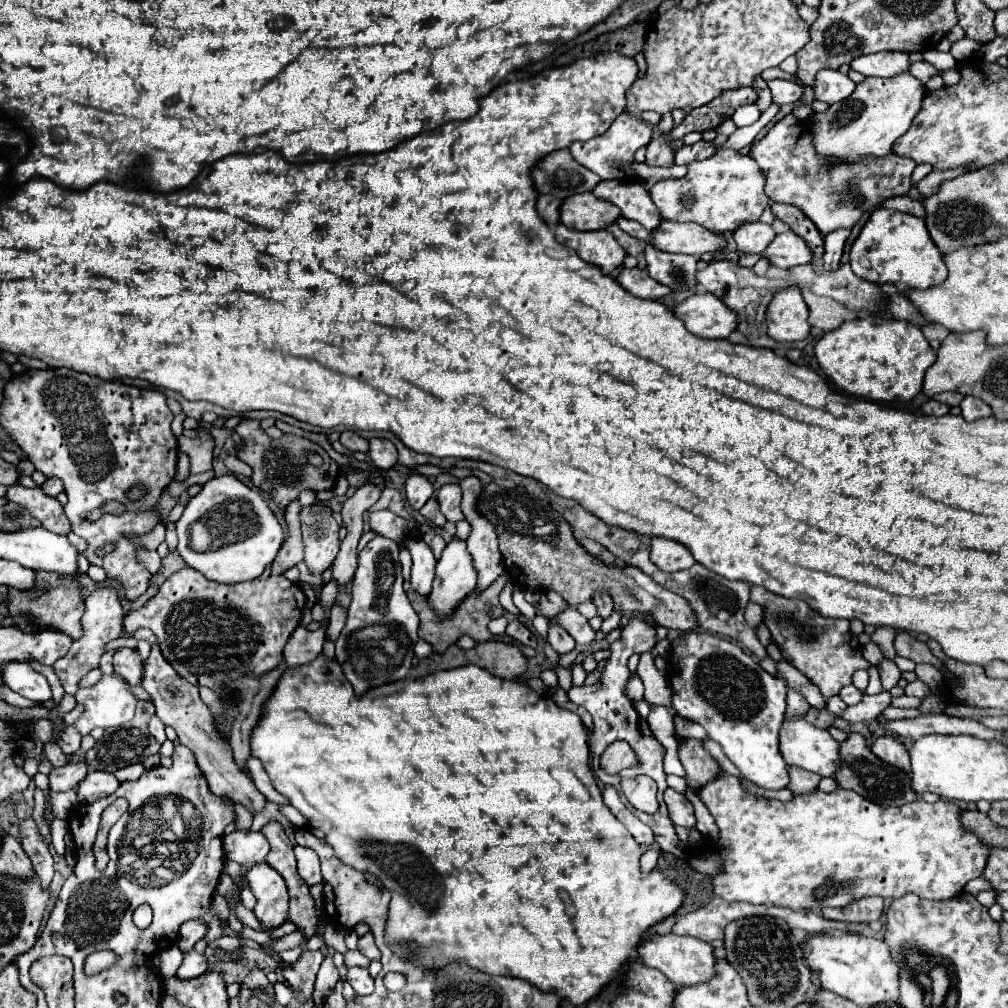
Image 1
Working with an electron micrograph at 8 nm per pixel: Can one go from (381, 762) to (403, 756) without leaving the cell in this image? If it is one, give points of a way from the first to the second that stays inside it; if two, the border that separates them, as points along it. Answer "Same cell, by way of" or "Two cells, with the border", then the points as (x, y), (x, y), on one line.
Same cell, by way of (391, 755)

